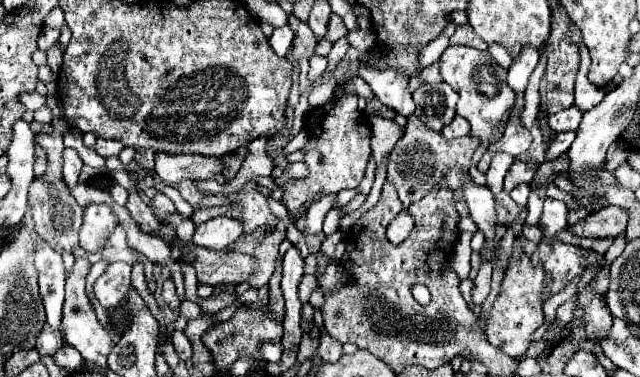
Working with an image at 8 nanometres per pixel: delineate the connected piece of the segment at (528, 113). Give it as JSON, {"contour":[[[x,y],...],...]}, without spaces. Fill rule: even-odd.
{"contour":[[[543,59],[539,61],[539,65],[535,67],[535,73],[531,75],[529,79],[529,85],[525,89],[525,107],[523,107],[523,113],[521,113],[521,121],[523,121],[523,127],[525,129],[531,129],[537,113],[539,113],[539,81],[545,73],[545,63]]]}

